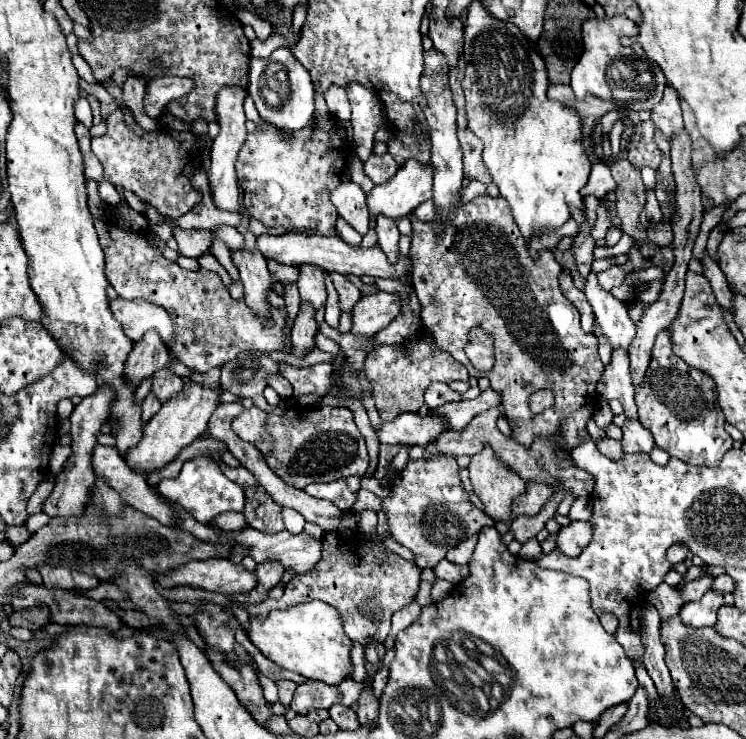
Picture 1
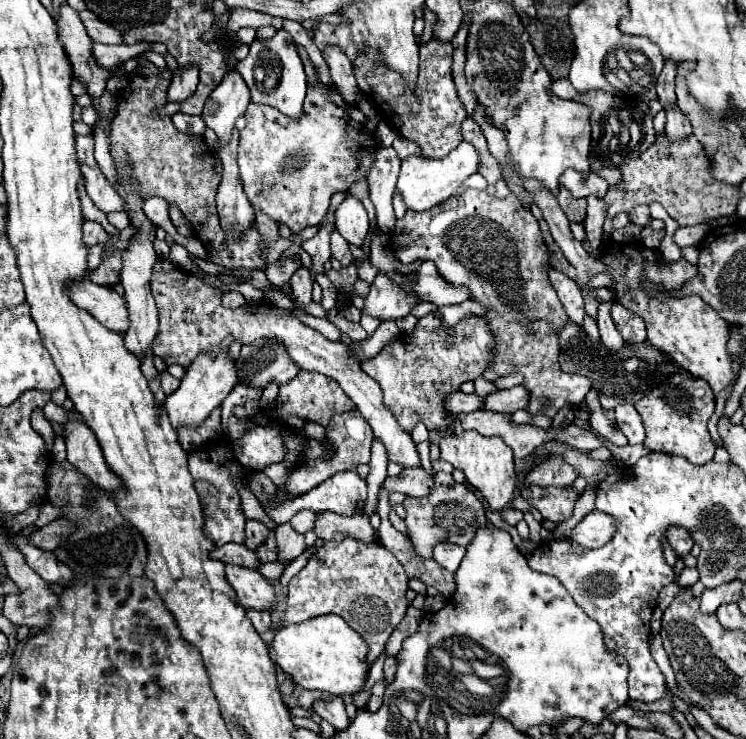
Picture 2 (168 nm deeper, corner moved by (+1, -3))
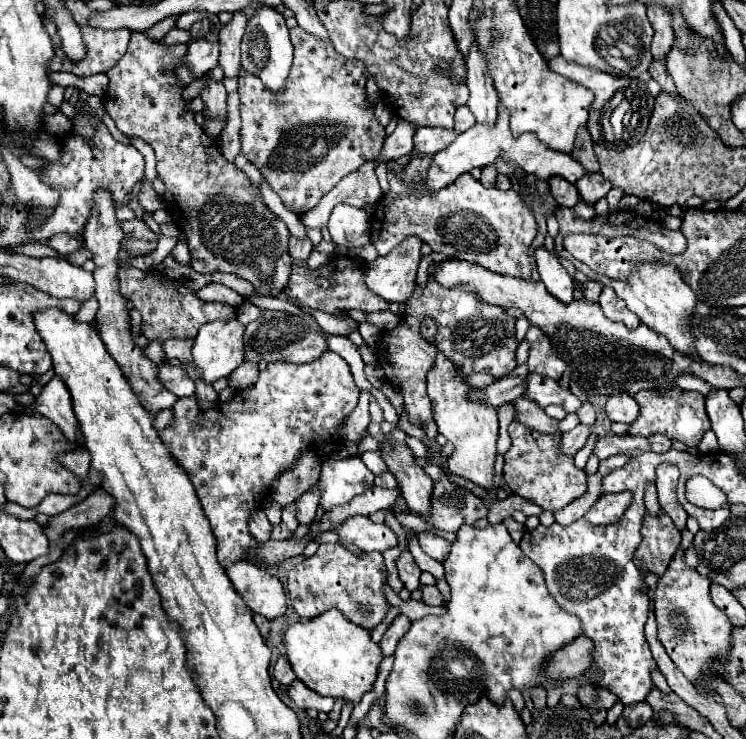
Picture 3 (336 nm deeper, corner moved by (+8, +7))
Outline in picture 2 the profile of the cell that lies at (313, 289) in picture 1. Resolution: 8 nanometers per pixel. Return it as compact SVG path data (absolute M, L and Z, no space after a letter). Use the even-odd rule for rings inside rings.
M327 212L327 216L325 216L325 218L323 218L323 222L321 222L319 232L317 232L311 240L303 242L303 250L305 250L305 252L309 252L309 256L313 258L313 270L315 270L313 274L323 272L323 270L325 270L325 268L323 268L323 264L331 258L329 238L331 238L333 230L335 230L335 214Z

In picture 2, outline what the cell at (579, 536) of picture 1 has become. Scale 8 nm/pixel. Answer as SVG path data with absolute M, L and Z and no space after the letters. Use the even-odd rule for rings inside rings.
M593 510L573 528L571 540L585 548L599 548L599 546L607 544L607 540L611 540L613 534L615 534L613 516L609 516L601 510Z

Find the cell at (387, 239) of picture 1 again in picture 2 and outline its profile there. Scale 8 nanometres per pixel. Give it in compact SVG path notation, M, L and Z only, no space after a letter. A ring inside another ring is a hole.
M381 148L377 152L377 160L369 174L369 196L377 210L377 224L383 232L389 232L389 228L395 226L395 214L391 206L391 196L397 184L401 160L393 148Z

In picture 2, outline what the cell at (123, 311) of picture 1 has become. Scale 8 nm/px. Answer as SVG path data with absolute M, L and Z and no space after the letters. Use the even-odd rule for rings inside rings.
M81 278L77 282L73 280L67 286L67 292L71 296L71 302L75 302L75 306L87 310L107 330L113 332L127 330L129 318L127 318L125 300L111 286L99 286L93 284L89 278Z

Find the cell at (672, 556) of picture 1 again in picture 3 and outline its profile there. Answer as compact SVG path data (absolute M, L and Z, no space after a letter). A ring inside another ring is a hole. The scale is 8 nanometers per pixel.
M660 464L656 470L656 488L658 488L658 500L660 508L672 518L678 530L686 528L688 514L676 500L676 482L678 482L678 468L672 464Z

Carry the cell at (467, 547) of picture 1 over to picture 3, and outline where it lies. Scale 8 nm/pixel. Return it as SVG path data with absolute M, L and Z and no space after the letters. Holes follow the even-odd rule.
M420 532L418 534L418 540L420 540L422 550L428 556L432 556L434 560L438 560L438 562L442 562L448 556L448 550L452 548L452 542L450 540L442 538L442 536L434 534L434 532Z

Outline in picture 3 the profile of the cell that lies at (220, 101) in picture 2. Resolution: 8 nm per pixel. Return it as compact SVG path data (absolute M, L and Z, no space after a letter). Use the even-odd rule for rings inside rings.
M236 12L232 22L224 24L218 32L220 38L220 62L218 66L224 70L224 78L238 78L240 72L240 40L246 28L246 14Z

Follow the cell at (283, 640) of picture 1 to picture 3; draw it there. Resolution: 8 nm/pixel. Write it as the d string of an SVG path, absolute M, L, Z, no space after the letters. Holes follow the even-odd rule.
M334 608L308 622L288 624L282 630L282 642L296 678L322 696L360 702L362 694L372 688L382 662L380 646L372 642L370 634Z

